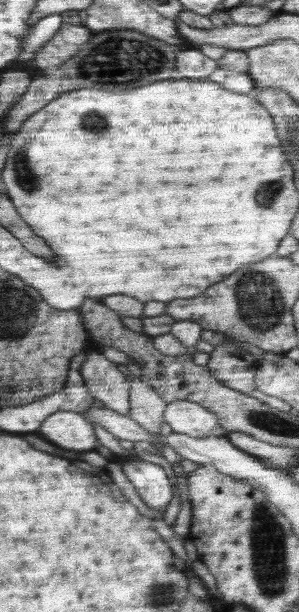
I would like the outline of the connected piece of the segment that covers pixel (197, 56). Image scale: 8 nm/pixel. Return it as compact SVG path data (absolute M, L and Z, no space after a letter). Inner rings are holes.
M179 50L175 58L176 62L174 65L174 78L207 78L218 68L217 61L208 58L201 50Z

